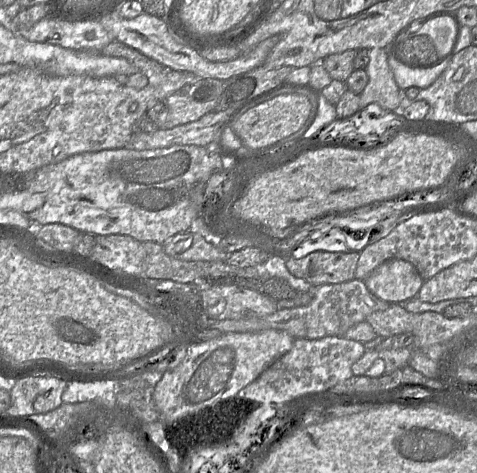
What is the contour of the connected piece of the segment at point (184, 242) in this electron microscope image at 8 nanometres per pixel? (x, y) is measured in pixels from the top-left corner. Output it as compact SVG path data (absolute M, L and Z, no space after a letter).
M189 230L177 233L160 244L169 256L183 261L226 261L230 255L208 242L201 234Z

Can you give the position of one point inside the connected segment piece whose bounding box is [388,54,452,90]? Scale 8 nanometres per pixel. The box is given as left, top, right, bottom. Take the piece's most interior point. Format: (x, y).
(405, 76)

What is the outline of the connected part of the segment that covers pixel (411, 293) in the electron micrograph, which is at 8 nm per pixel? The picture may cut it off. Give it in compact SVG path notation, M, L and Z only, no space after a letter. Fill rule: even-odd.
M397 258L384 261L363 281L371 293L390 303L406 302L417 296L424 283L413 264Z

